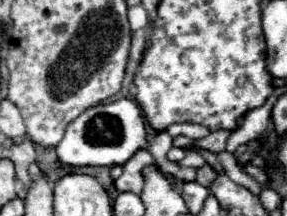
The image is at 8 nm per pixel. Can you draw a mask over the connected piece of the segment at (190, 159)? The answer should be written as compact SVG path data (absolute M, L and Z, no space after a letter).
M187 151L187 154L184 159L179 162L179 165L182 167L193 167L198 169L205 165L205 159L197 152Z

